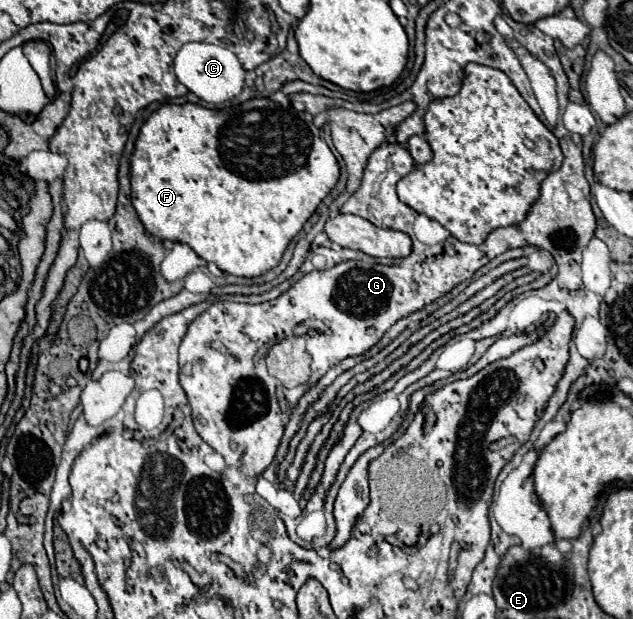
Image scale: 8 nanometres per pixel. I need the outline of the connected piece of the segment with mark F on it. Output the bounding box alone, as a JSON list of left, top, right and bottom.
[130,97,340,277]

